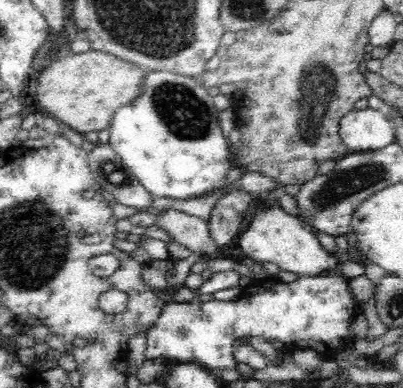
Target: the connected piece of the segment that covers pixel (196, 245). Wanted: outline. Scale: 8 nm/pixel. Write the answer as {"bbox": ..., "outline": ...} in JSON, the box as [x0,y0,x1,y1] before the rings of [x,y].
{"bbox":[154,209,220,259],"outline":[[[162,209],[154,215],[154,223],[170,239],[176,239],[180,245],[186,245],[194,253],[202,253],[206,259],[214,255],[220,247],[210,237],[210,227],[194,215],[188,215],[180,209]]]}

